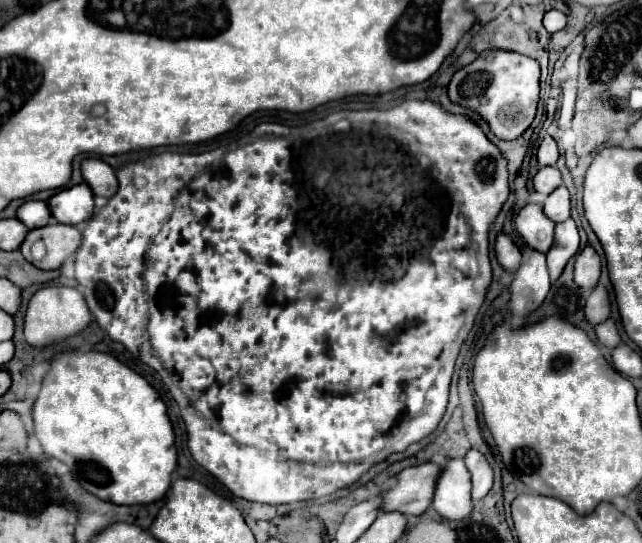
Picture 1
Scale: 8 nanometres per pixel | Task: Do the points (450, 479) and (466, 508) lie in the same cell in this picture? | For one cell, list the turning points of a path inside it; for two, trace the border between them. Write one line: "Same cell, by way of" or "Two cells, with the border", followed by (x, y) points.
Same cell, by way of (456, 494)

